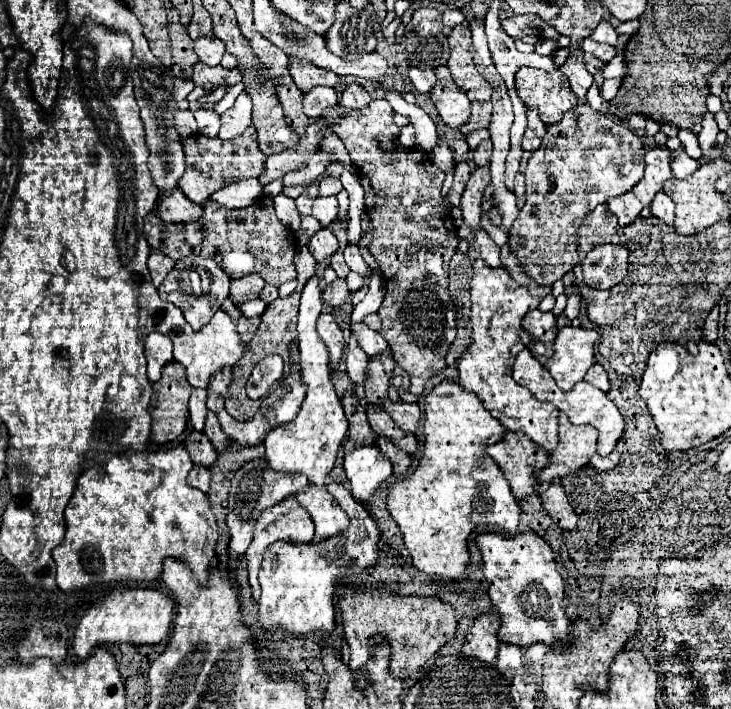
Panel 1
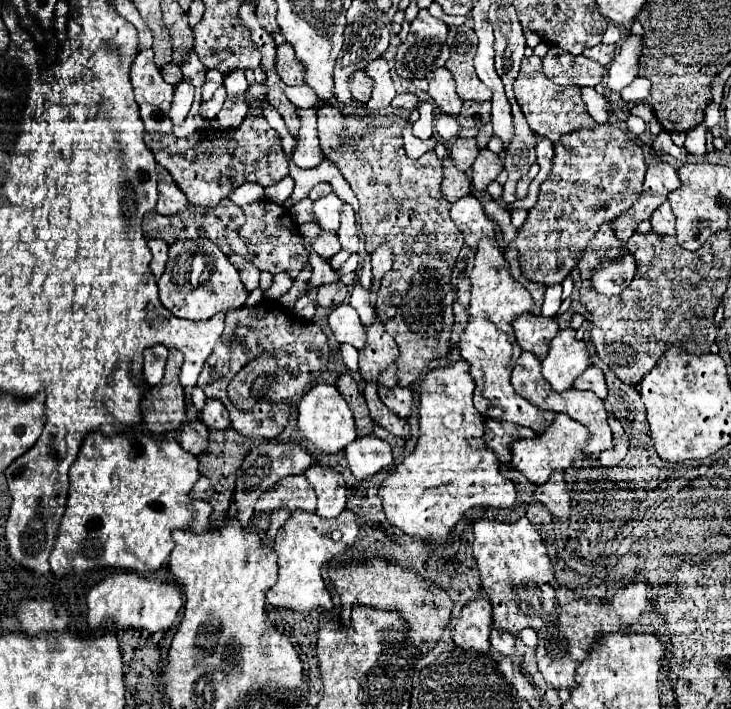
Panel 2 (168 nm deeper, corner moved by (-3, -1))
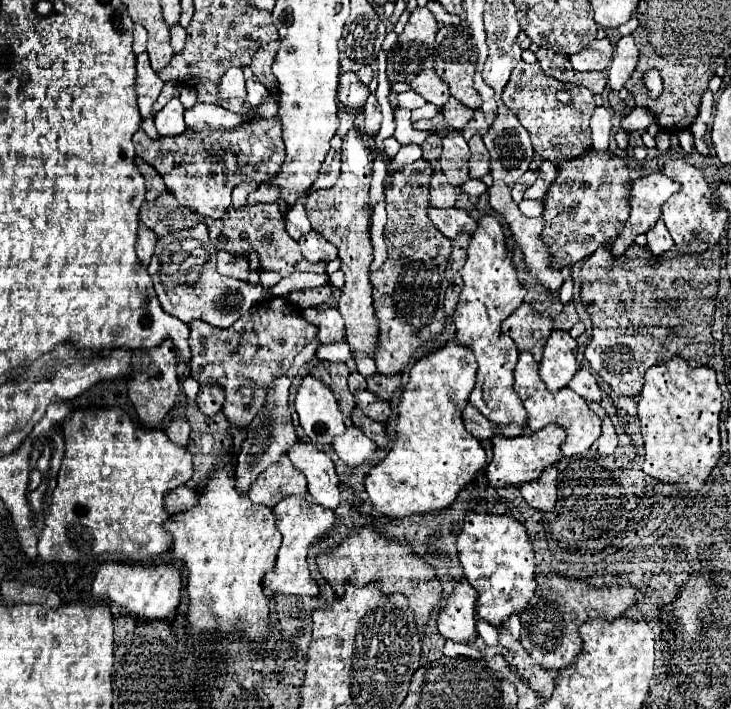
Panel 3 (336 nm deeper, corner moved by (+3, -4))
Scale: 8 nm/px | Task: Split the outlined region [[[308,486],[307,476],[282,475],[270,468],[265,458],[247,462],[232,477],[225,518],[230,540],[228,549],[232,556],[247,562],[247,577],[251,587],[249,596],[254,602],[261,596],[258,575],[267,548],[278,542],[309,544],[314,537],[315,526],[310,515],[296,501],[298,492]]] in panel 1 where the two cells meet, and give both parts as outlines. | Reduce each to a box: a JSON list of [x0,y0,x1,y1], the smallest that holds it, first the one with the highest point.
[[226,458,309,558],[244,496,315,602]]

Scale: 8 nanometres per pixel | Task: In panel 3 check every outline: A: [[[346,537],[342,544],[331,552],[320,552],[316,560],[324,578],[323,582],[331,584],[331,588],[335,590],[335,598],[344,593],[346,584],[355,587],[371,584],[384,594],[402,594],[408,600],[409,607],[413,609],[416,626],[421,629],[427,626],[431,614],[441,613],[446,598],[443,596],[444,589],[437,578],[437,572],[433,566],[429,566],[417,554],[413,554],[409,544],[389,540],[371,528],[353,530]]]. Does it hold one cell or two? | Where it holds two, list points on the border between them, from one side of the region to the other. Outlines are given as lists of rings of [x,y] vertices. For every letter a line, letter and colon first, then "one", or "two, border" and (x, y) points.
A: one

